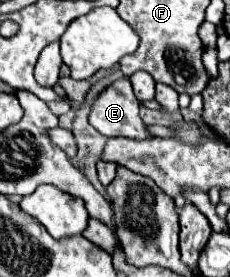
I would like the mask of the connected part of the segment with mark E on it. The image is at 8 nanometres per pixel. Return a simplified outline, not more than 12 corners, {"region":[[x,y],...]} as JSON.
{"region":[[127,78],[97,94],[89,124],[107,138],[149,136]]}

